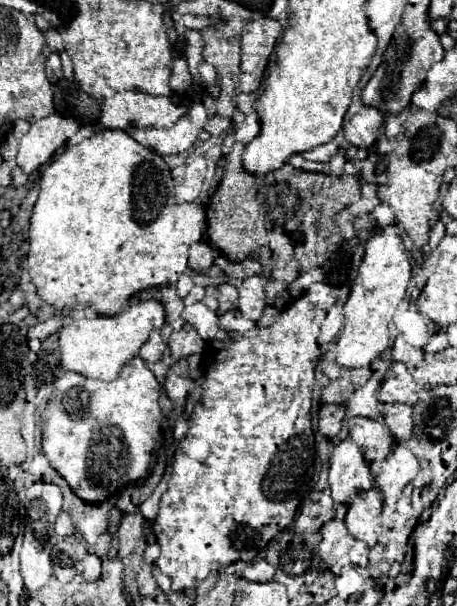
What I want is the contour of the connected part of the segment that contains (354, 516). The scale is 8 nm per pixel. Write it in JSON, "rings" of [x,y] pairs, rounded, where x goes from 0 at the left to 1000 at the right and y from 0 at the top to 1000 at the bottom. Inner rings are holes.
{"rings":[[[816,804],[807,810],[794,810],[794,817],[777,817],[777,823],[764,830],[759,850],[755,850],[759,876],[777,889],[786,889],[803,899],[803,932],[807,932],[807,909],[812,909],[805,899],[821,899],[825,886],[834,880],[834,866],[829,866],[834,830],[838,830],[838,817],[829,807]]]}

